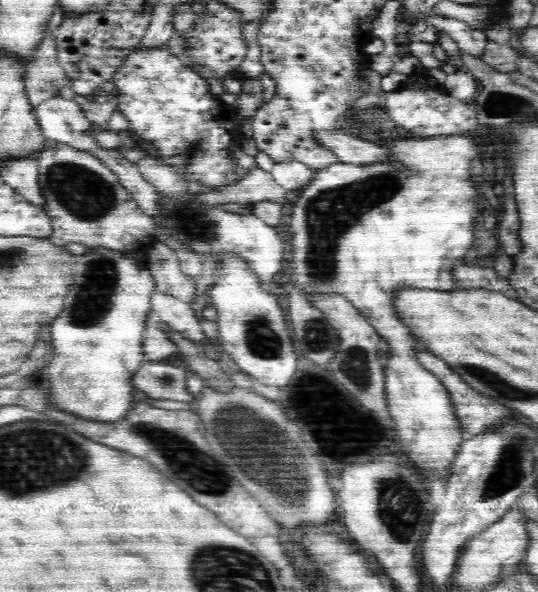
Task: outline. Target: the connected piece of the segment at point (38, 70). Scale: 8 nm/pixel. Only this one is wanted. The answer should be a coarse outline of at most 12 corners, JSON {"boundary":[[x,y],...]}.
{"boundary":[[51,32],[23,71],[33,108],[71,81],[58,63]]}

